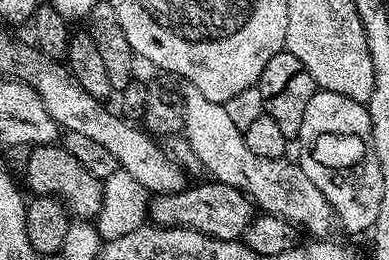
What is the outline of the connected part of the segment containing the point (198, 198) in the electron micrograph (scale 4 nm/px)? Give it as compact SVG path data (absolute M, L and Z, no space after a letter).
M206 181L200 187L188 186L172 195L156 194L149 203L149 219L152 224L165 227L186 225L196 231L204 231L218 239L239 239L257 211L250 198L238 191L233 185Z

